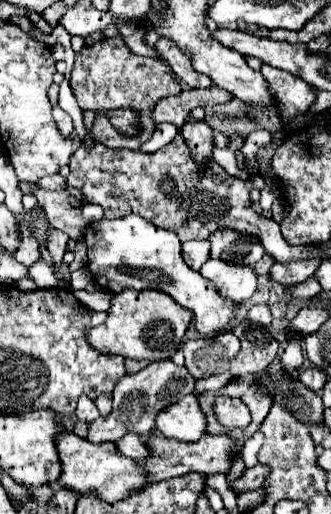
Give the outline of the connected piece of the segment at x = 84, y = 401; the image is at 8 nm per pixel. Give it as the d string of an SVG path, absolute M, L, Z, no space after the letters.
M80 397L80 399L78 399L78 407L76 407L74 415L76 415L78 421L84 421L84 423L92 423L94 419L100 417L100 415L98 415L98 407L96 407L94 401L90 401L88 397Z

